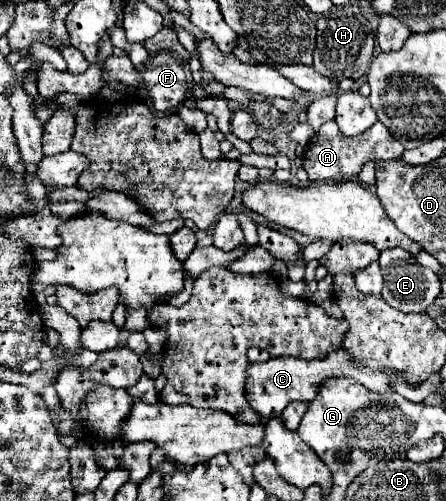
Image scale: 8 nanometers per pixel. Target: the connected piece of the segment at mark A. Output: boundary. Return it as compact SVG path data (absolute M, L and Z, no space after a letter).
M334 121L334 124L329 122L311 138L305 156L303 156L303 168L309 174L311 182L329 182L329 180L337 180L337 178L345 178L345 176L357 176L361 172L361 166L367 160L393 160L399 158L403 154L403 144L399 140L395 140L391 136L391 132L381 124L373 124L373 128L369 128L367 132L359 134L359 136L343 136L339 132L339 128Z

